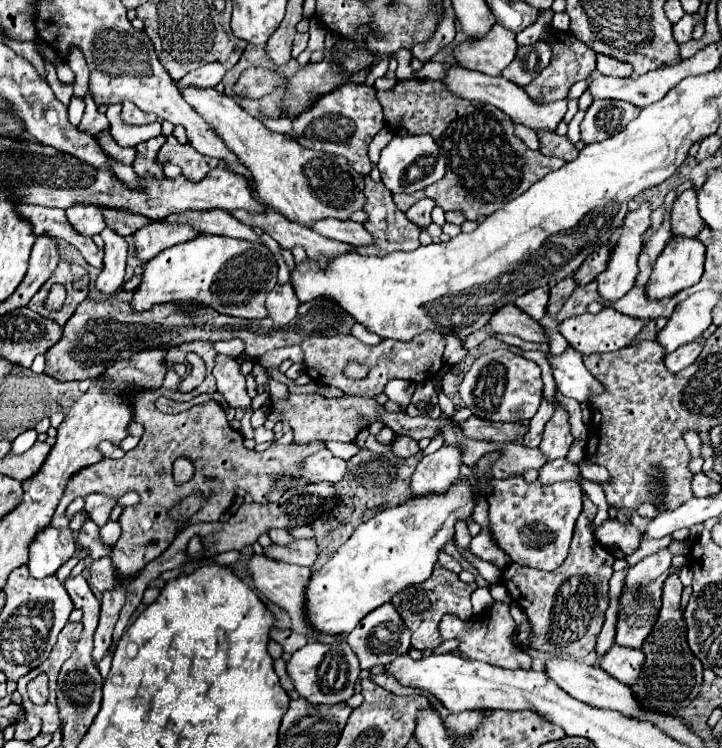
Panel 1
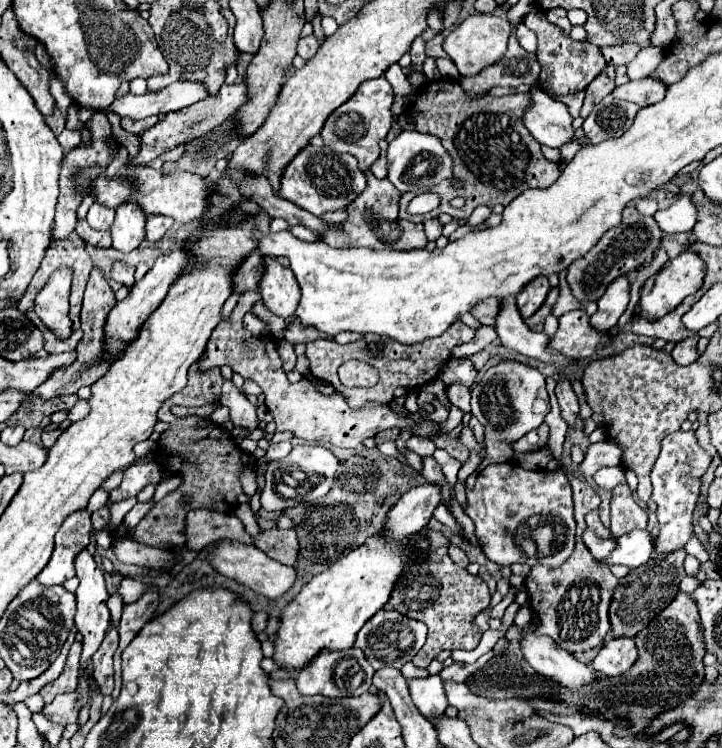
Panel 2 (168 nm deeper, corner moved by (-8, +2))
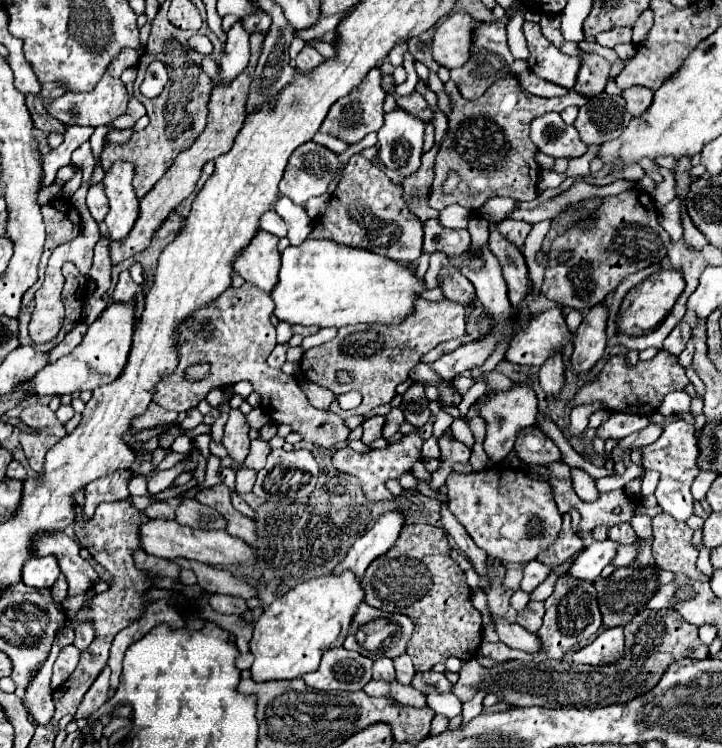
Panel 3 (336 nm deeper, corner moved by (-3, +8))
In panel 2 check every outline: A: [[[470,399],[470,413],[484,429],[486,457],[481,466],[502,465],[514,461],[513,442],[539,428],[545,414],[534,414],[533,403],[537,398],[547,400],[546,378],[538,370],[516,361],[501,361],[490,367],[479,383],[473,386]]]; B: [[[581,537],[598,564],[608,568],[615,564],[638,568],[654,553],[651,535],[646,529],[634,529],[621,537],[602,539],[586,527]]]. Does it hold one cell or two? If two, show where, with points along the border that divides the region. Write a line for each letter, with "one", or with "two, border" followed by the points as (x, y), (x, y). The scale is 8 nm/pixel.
A: one
B: two, border (615, 538), (613, 549), (598, 561)

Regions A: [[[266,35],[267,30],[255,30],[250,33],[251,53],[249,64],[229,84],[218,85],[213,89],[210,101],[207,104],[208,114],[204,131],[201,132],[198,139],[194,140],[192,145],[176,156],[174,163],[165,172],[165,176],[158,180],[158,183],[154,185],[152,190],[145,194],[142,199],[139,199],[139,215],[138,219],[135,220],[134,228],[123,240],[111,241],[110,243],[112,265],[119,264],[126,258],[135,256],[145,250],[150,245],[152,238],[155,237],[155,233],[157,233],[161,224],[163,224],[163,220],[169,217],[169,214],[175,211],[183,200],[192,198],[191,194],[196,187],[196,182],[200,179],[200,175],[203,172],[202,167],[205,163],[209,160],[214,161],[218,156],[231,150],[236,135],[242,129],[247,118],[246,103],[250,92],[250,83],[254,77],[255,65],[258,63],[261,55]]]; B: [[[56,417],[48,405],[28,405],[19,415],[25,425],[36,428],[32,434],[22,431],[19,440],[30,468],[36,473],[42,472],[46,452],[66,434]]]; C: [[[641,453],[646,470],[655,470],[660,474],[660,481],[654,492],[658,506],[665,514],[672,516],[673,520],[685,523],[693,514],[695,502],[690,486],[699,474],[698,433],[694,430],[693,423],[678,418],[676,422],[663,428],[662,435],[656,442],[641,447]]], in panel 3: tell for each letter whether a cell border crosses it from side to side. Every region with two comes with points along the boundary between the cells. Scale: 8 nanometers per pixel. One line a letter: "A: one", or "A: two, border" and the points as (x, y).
A: one
B: one
C: one

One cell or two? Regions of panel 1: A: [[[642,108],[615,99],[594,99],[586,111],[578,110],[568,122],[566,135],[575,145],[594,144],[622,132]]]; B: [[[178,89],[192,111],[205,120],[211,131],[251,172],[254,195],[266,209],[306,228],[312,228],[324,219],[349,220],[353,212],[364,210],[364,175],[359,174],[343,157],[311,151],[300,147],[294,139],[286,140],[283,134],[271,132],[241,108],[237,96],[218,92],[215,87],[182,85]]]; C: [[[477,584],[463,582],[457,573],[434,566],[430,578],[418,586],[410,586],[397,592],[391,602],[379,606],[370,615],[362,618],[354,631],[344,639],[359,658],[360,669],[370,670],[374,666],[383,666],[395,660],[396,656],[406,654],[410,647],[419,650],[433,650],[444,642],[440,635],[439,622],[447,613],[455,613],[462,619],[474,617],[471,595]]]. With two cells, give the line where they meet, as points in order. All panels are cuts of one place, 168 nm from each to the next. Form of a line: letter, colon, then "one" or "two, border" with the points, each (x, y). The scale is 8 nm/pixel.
A: two, border (586, 111), (579, 125), (581, 143)
B: one
C: two, border (390, 602), (395, 606), (410, 632), (411, 646)

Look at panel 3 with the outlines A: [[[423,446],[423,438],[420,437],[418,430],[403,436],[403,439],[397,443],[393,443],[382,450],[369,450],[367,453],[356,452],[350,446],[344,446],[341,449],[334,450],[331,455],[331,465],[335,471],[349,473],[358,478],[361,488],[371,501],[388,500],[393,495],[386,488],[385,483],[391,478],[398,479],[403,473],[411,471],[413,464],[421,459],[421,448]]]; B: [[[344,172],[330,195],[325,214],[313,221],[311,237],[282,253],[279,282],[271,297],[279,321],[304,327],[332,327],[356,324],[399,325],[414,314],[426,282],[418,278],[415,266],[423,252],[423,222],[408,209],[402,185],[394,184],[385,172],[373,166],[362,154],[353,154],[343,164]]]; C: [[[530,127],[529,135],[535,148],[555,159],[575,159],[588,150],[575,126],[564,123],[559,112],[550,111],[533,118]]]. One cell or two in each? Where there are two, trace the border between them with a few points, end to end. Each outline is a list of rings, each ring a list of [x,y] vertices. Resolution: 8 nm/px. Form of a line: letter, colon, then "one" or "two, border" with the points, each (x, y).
A: one
B: two, border (311, 237), (364, 247), (399, 262), (413, 265)
C: one

